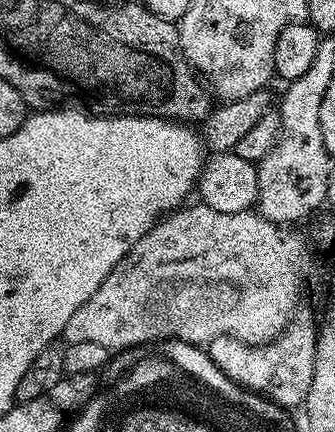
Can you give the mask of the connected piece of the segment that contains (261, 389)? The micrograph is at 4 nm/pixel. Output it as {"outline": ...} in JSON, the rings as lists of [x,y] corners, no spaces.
{"outline":[[[293,321],[271,343],[249,345],[242,341],[221,340],[207,348],[214,362],[241,386],[256,391],[285,409],[299,408],[310,393],[310,381],[314,377],[317,328],[308,323]]]}

